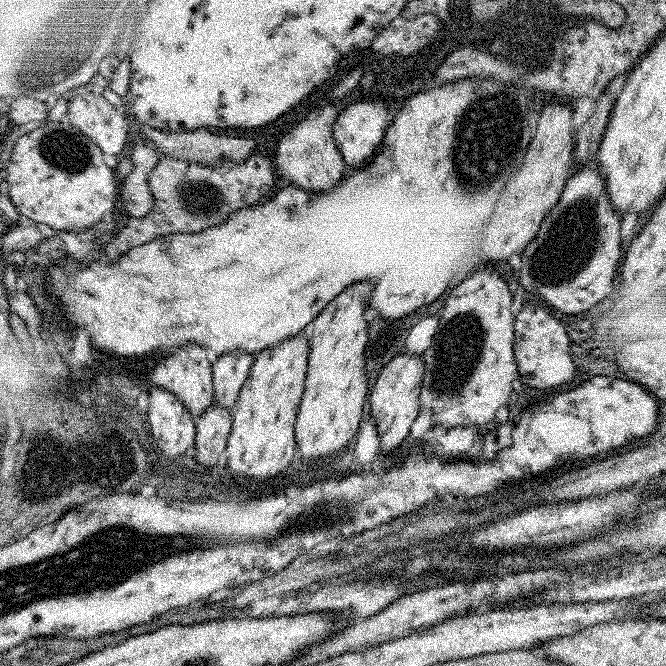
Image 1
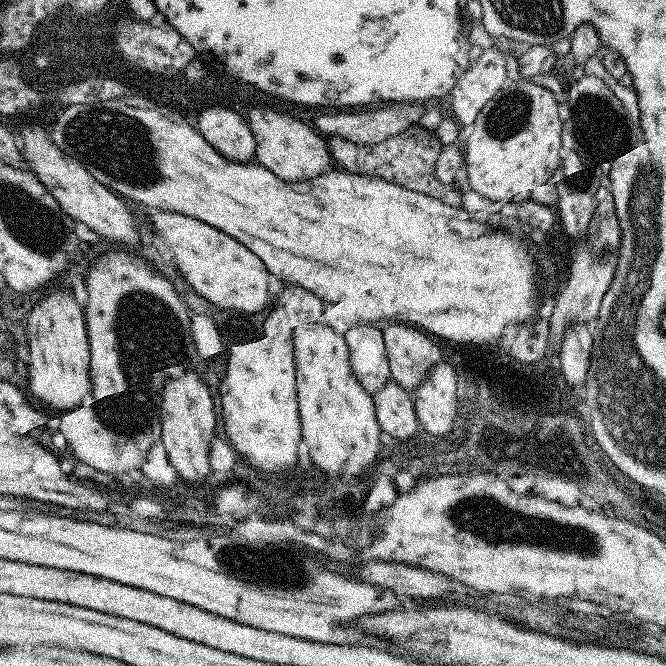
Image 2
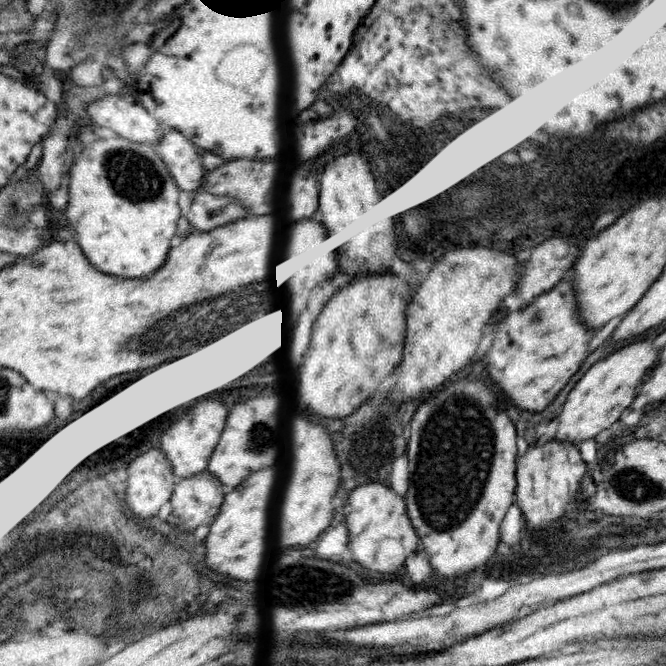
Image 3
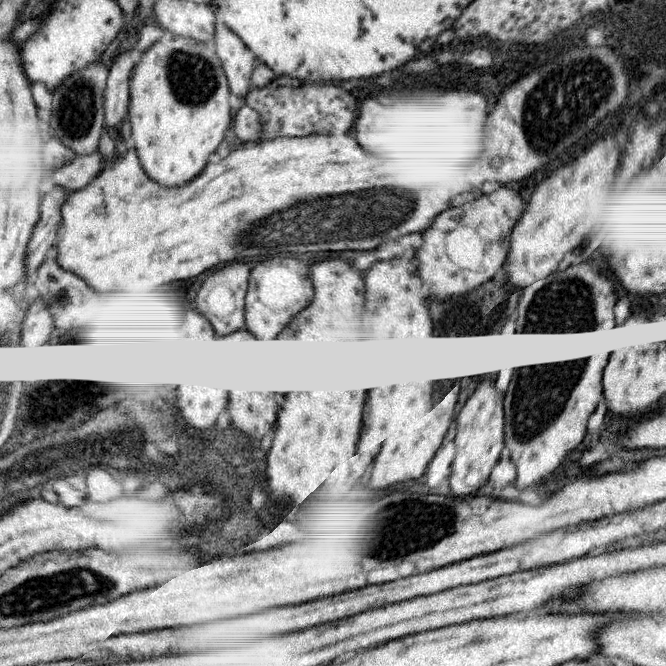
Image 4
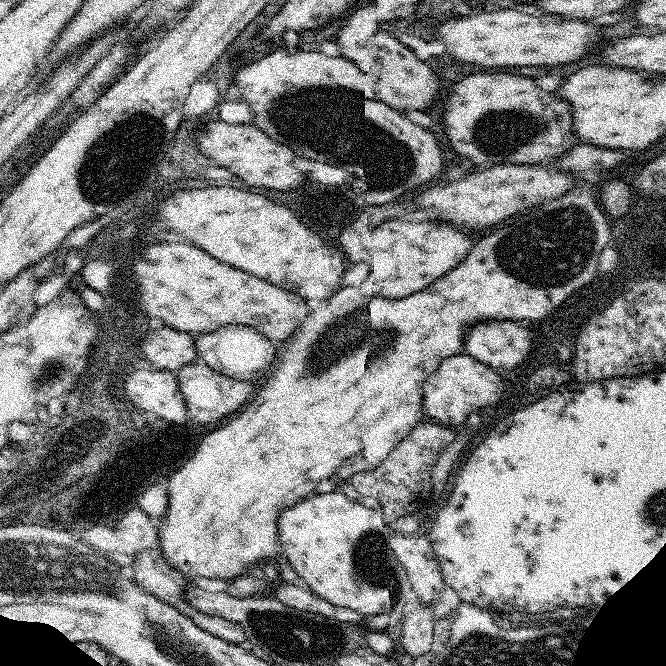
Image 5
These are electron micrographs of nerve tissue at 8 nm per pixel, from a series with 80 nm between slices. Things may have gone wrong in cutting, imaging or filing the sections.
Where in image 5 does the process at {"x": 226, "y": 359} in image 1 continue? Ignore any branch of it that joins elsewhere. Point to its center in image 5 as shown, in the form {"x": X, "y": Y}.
{"x": 242, "y": 353}

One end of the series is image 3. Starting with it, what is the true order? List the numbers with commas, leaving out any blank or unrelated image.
3, 4, 5, 2, 1

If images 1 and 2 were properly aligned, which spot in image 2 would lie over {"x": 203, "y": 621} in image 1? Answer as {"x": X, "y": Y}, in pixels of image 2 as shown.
{"x": 414, "y": 598}

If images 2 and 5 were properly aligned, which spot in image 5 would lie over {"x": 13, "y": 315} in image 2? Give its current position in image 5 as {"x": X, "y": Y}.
{"x": 455, "y": 62}

